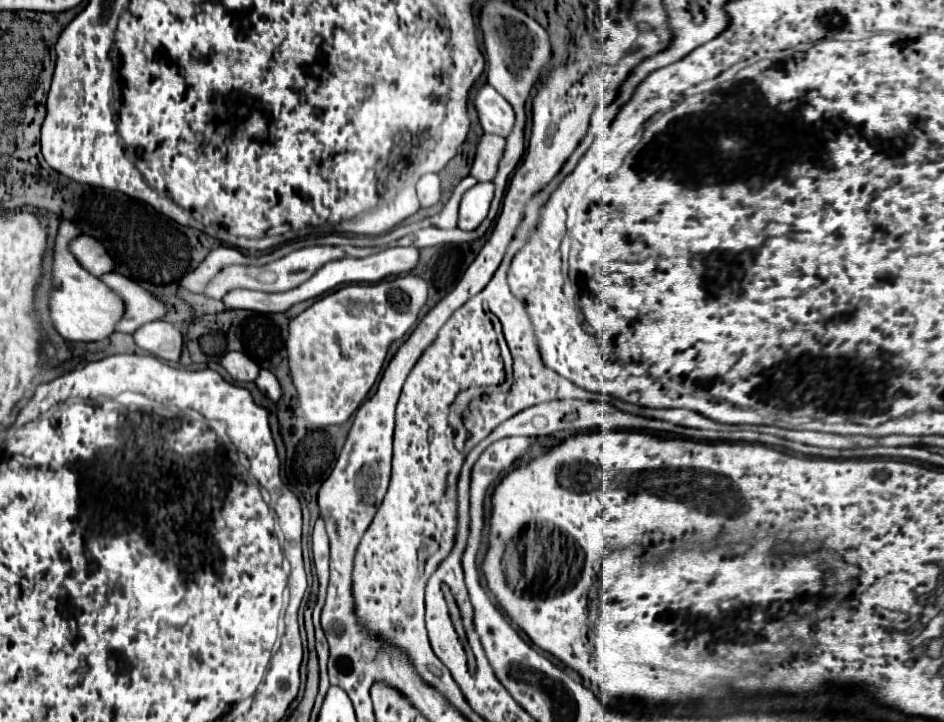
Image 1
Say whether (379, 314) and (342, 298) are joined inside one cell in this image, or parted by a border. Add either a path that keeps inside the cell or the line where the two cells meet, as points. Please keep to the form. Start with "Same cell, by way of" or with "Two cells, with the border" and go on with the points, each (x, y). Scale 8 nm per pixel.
Same cell, by way of (373, 316)

